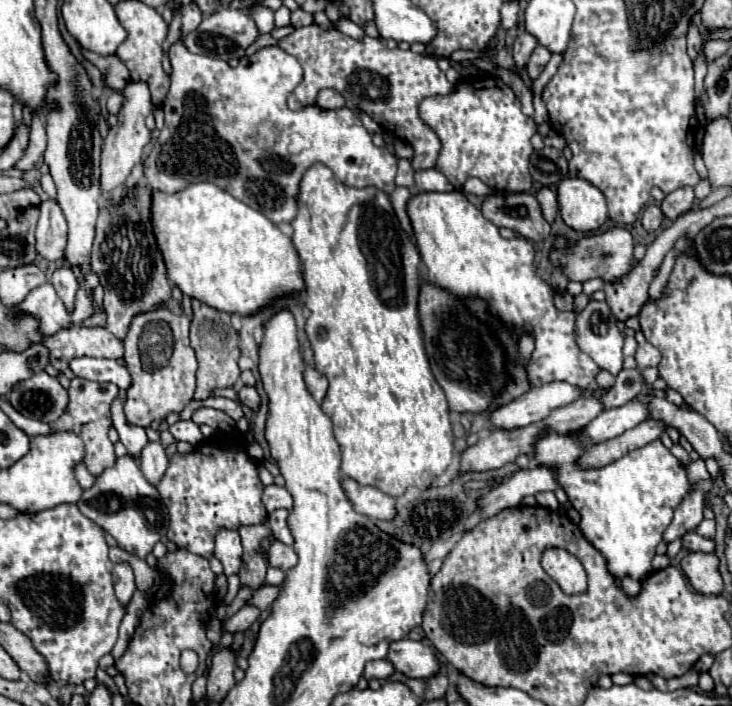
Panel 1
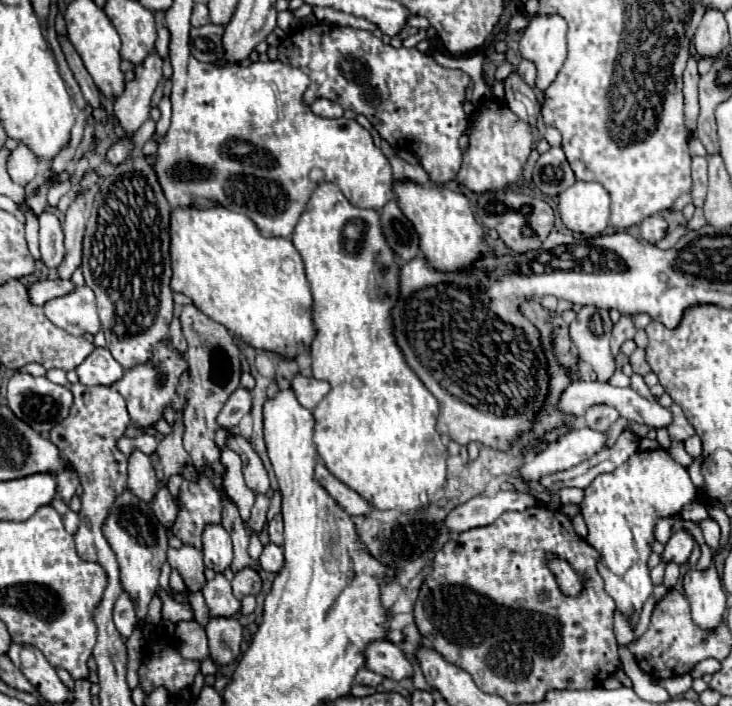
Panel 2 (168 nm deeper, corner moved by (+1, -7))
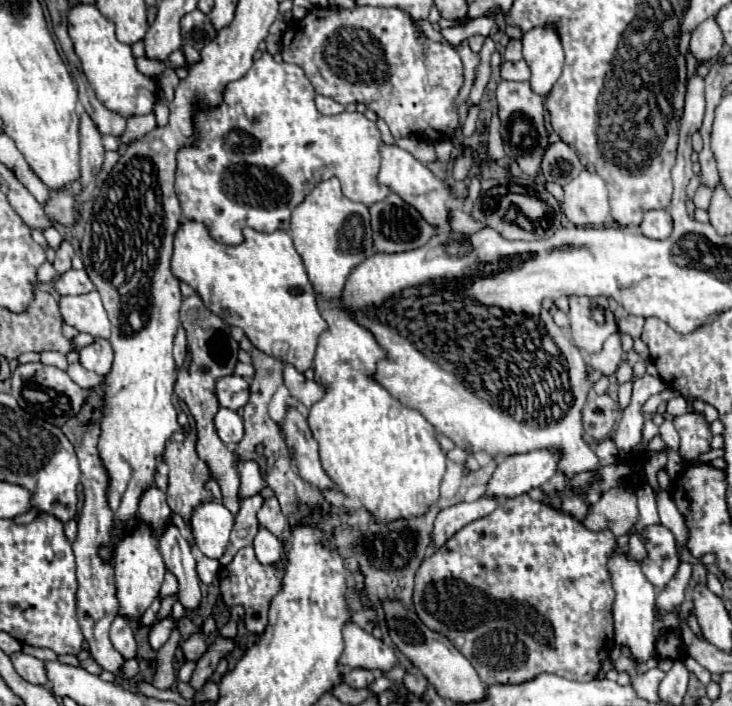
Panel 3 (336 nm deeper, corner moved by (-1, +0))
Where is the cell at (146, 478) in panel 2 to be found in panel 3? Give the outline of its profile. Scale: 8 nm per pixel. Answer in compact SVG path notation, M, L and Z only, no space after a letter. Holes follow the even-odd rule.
M151 485L143 495L141 495L141 501L139 501L139 515L145 523L153 525L155 529L155 535L159 535L163 531L163 525L167 523L169 515L171 515L171 509L165 501L165 493L161 489L157 489L155 485Z

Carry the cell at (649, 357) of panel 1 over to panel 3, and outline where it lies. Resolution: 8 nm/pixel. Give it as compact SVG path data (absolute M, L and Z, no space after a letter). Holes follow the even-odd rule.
M629 351L627 359L629 359L631 367L633 367L633 379L643 377L645 375L645 367L647 367L647 359L643 359L637 351Z

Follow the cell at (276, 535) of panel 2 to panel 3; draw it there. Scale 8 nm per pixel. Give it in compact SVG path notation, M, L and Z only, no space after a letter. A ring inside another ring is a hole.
M275 497L265 499L263 507L257 513L257 519L259 519L259 525L269 529L275 537L281 537L283 529L287 527L287 517L283 515L283 511L281 511L281 507L279 507Z

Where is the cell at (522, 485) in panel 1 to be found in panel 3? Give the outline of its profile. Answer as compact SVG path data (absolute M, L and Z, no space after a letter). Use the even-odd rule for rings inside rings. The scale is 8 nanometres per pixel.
M481 497L473 503L457 503L457 505L451 505L447 509L443 509L437 519L435 519L435 529L433 529L433 543L437 547L445 545L445 541L449 537L453 537L459 529L463 529L465 525L469 525L471 521L475 519L481 519L485 515L489 515L491 511L495 511L497 507L497 499L495 497Z

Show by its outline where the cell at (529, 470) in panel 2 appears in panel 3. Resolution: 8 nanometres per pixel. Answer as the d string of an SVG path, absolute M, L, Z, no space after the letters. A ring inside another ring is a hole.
M537 449L521 455L507 455L499 461L493 477L487 483L487 495L497 499L517 497L533 487L543 485L555 475L559 455L551 449Z

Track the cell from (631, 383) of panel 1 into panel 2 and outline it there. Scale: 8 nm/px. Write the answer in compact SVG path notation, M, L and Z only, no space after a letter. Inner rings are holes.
M589 406L587 412L585 412L585 422L591 430L597 430L597 432L607 432L609 426L619 418L617 410L613 408L597 408L595 406Z

